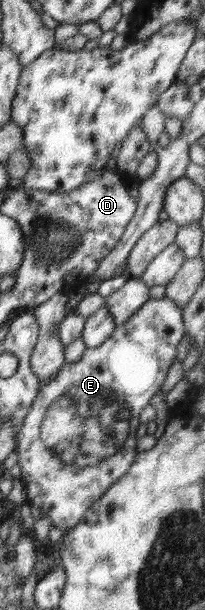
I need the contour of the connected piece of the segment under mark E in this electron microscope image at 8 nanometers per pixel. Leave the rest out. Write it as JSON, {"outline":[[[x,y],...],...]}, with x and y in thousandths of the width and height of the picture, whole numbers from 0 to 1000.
{"outline":[[[810,485],[780,490],[722,490],[722,495],[707,495],[605,531],[571,534],[537,554],[517,556],[498,566],[449,572],[420,570],[390,592],[371,595],[337,597],[322,592],[244,626],[200,631],[171,657],[112,689],[107,702],[88,708],[78,739],[88,739],[88,761],[102,767],[98,785],[117,789],[132,802],[132,825],[185,830],[205,844],[234,844],[249,849],[259,862],[278,862],[302,870],[361,866],[400,852],[439,830],[459,828],[478,816],[537,797],[566,793],[634,767],[634,759],[654,754],[654,746],[668,743],[663,721],[693,710],[673,689],[678,679],[727,662],[741,649],[785,639],[824,603],[854,592],[863,567],[907,546],[888,513],[893,505]]]}

